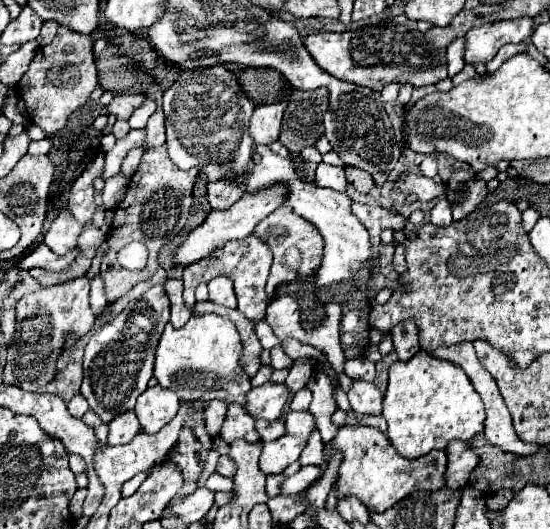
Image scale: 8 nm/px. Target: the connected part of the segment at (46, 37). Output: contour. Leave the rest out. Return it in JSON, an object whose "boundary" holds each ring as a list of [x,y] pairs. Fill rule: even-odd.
{"boundary":[[[46,21],[46,23],[42,25],[42,31],[40,31],[38,39],[36,39],[36,41],[38,41],[38,45],[42,45],[42,47],[44,47],[44,45],[48,45],[48,43],[56,37],[58,27],[60,27],[60,25],[58,25],[56,21]]]}

